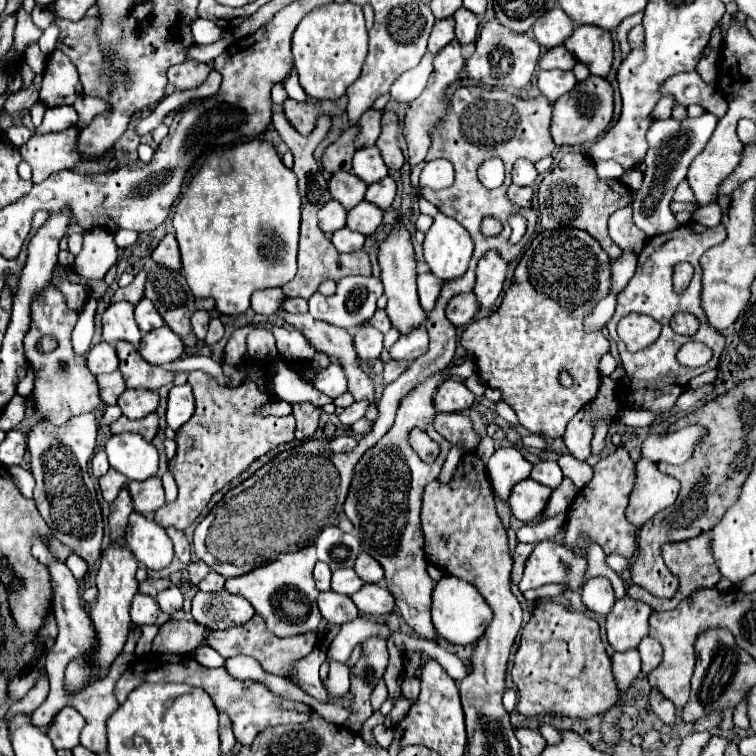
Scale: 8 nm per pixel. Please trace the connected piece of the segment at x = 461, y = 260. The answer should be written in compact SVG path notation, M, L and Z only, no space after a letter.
M419 199L419 209L421 213L429 213L433 217L433 225L431 229L425 233L425 241L423 241L423 251L425 251L425 261L431 269L431 273L435 273L439 279L449 281L449 279L457 279L467 271L471 253L473 253L473 241L471 235L465 231L463 225L459 225L455 219L443 215L441 211L437 211L431 203L427 203L425 199Z

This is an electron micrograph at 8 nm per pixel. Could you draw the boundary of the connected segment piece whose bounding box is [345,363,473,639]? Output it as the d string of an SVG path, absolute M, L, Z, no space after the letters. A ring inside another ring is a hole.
M463 363L459 367L445 369L425 383L421 383L415 391L411 391L399 405L395 425L383 435L383 439L373 445L357 463L355 477L349 487L349 495L345 501L345 515L355 525L355 531L361 539L361 549L373 555L381 567L385 569L385 581L389 591L395 597L397 609L403 621L417 631L425 639L435 639L435 629L431 623L431 591L433 581L425 573L425 553L423 553L423 533L419 521L421 509L421 493L427 483L431 483L445 463L445 457L451 449L451 443L443 439L435 431L433 419L437 415L433 407L433 395L443 381L443 375L471 375L473 363ZM411 429L423 429L433 441L439 445L439 457L435 463L425 463L417 457L413 447L409 445Z

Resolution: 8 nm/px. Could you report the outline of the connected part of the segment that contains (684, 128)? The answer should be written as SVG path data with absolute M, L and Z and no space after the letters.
M703 113L701 117L685 117L681 121L669 117L669 119L657 119L651 123L647 131L649 151L645 155L645 165L647 165L645 181L633 199L633 221L641 231L647 233L647 237L655 237L679 227L675 215L669 209L669 203L677 185L685 179L691 161L707 145L713 133L713 123L715 123L715 117L711 113Z

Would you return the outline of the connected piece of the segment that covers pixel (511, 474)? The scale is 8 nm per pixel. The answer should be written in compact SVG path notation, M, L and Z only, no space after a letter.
M513 447L497 449L491 455L491 459L487 463L487 475L501 501L509 499L515 483L529 477L531 467L533 465L529 461L525 461L523 455Z

